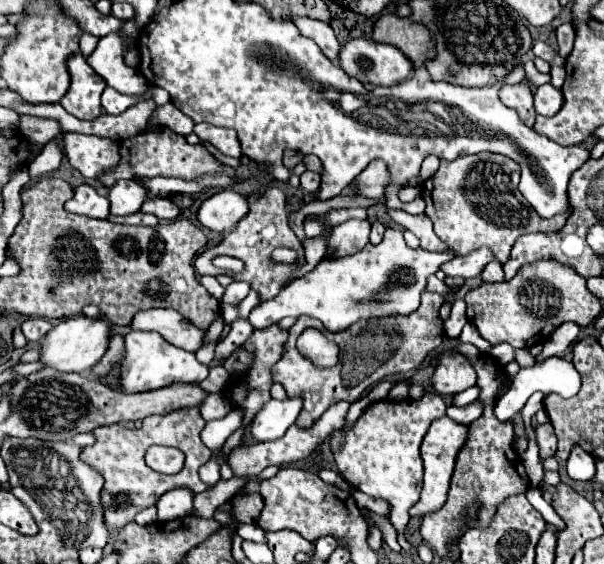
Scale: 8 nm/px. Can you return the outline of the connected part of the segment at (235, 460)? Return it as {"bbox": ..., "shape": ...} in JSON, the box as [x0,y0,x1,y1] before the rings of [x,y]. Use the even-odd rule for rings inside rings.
{"bbox":[228,401,350,476],"shape":[[[339,401],[330,406],[322,418],[316,420],[316,424],[312,428],[299,428],[296,424],[290,426],[290,430],[274,442],[262,442],[262,444],[250,444],[250,446],[240,446],[238,450],[232,450],[228,464],[234,472],[234,476],[250,476],[250,474],[260,474],[264,468],[272,466],[272,464],[292,464],[298,460],[308,458],[328,436],[335,430],[341,429],[344,426],[345,417],[350,408],[350,403]],[[314,448],[314,450],[312,450]]]}

